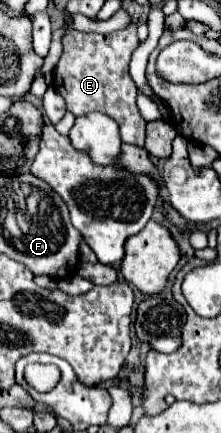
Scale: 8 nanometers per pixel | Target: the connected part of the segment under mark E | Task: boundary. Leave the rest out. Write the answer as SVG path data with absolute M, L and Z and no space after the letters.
M135 24L111 34L85 34L69 28L63 34L63 54L55 66L53 84L55 90L65 98L67 110L76 114L76 117L94 111L103 112L118 123L123 143L143 147L145 120L135 106L137 86L129 74L129 60L137 46L139 38Z

